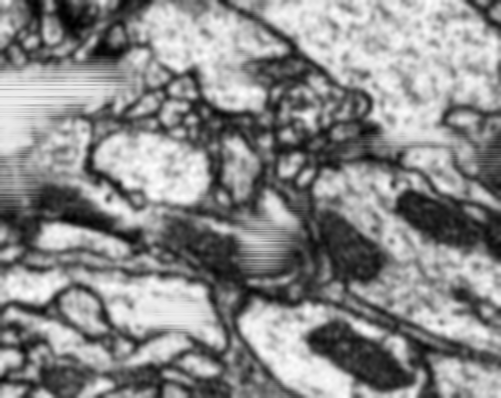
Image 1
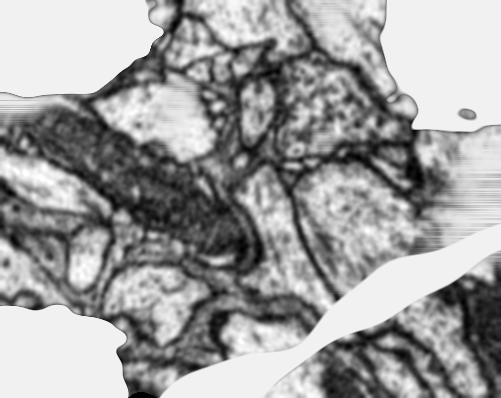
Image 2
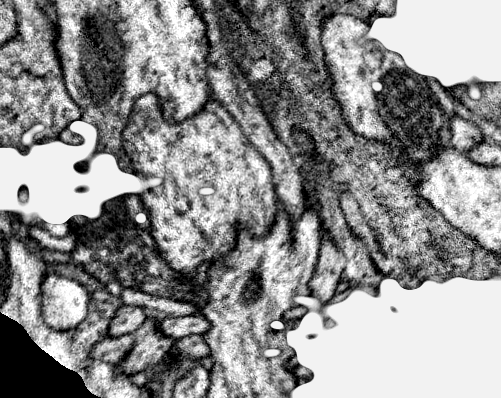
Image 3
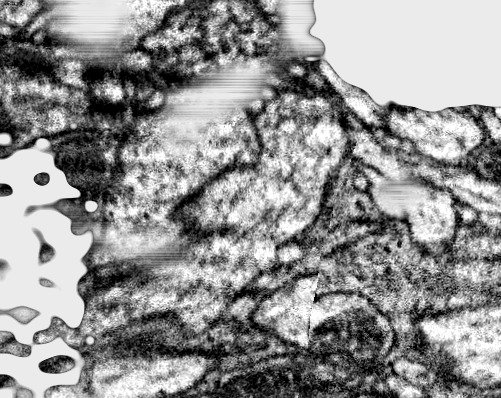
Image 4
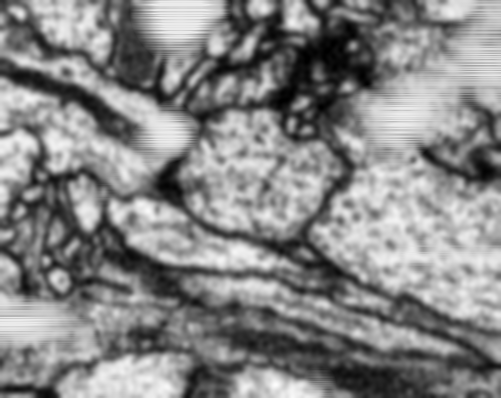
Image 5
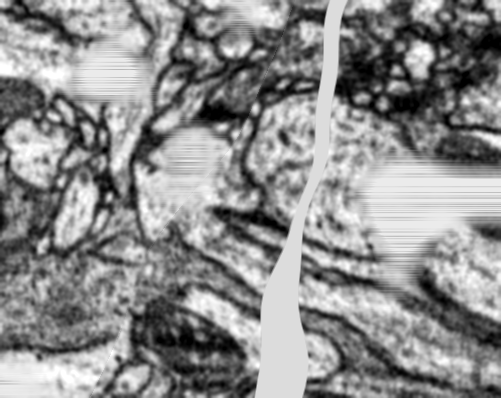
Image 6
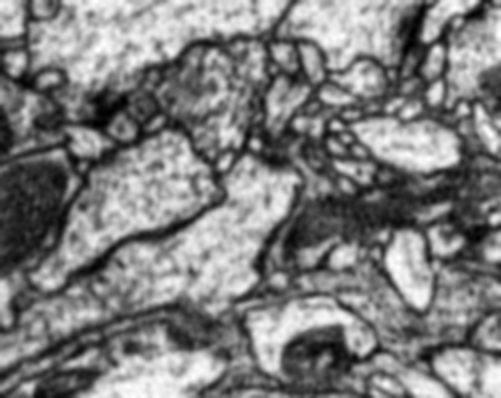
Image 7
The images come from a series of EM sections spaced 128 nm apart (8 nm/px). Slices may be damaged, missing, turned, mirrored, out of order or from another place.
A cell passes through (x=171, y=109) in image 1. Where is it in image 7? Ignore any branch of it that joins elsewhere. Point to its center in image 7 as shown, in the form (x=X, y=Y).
(x=309, y=59)

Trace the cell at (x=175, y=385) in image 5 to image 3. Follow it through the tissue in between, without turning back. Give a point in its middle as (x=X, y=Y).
(x=480, y=200)

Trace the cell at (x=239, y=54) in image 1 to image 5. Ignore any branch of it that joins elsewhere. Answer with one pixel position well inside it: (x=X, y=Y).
(x=71, y=21)

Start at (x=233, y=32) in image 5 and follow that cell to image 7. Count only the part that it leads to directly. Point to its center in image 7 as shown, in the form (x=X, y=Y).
(x=283, y=52)

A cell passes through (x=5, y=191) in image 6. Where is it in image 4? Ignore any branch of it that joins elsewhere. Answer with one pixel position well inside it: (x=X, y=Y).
(x=495, y=130)

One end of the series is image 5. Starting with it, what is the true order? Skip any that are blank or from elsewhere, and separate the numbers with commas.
5, 3, 6, 4, 7, 2, 1

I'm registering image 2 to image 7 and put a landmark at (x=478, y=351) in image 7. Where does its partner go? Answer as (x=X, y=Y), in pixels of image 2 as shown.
(x=21, y=290)

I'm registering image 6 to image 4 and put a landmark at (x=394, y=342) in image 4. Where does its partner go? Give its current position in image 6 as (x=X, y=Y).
(x=138, y=342)

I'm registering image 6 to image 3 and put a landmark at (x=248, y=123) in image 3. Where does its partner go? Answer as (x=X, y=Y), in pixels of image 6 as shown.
(x=308, y=245)

